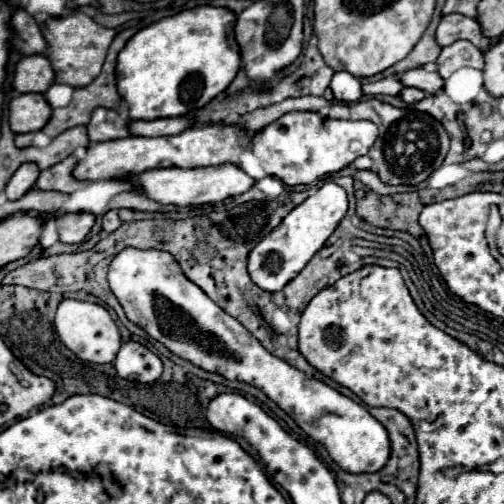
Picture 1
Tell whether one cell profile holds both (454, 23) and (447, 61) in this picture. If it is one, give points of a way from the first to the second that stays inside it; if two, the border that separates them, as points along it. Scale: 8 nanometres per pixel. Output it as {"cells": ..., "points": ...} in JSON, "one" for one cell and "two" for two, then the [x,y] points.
{"cells":"two","points":[[442,47],[450,46],[450,44],[454,44],[458,40],[469,40],[484,53]]}

